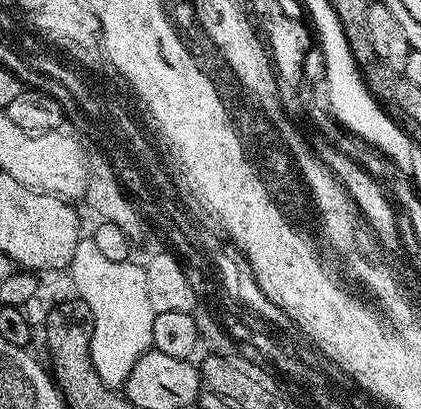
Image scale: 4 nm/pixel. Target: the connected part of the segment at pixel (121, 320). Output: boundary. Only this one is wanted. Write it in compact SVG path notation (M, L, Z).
M83 238L73 254L69 269L76 283L78 299L83 300L89 310L93 310L93 366L105 386L122 389L135 363L152 347L155 311L153 306L149 306L145 268L133 265L129 260L112 262L101 255L101 250L97 250L94 239Z

